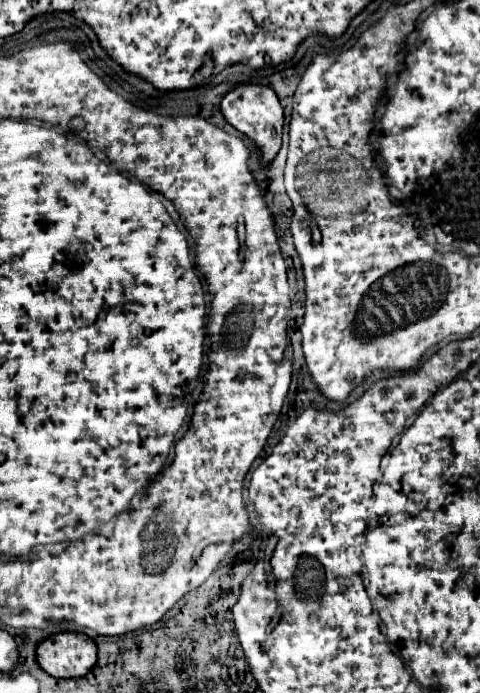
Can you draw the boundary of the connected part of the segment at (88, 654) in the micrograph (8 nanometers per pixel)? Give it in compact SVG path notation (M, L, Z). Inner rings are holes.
M57 633L37 645L37 663L51 677L83 677L97 661L97 645L83 633Z

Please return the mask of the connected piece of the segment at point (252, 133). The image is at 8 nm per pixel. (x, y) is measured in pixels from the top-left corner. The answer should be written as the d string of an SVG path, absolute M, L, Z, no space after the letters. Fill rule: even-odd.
M239 85L235 91L227 93L221 101L221 113L225 115L227 123L233 125L237 131L247 135L257 149L261 151L261 163L269 165L281 149L281 133L283 133L283 107L271 87L261 85Z

